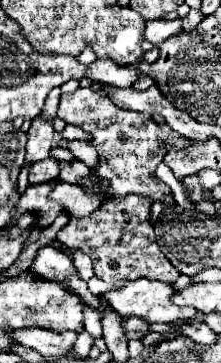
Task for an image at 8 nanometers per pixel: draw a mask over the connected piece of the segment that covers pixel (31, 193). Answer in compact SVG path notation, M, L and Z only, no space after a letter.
M59 180L29 184L27 190L23 192L21 202L17 204L17 214L23 214L25 210L41 210L41 214L45 214L45 222L41 222L41 226L31 226L31 228L45 228L59 216L61 204L49 198L57 184L59 184Z

